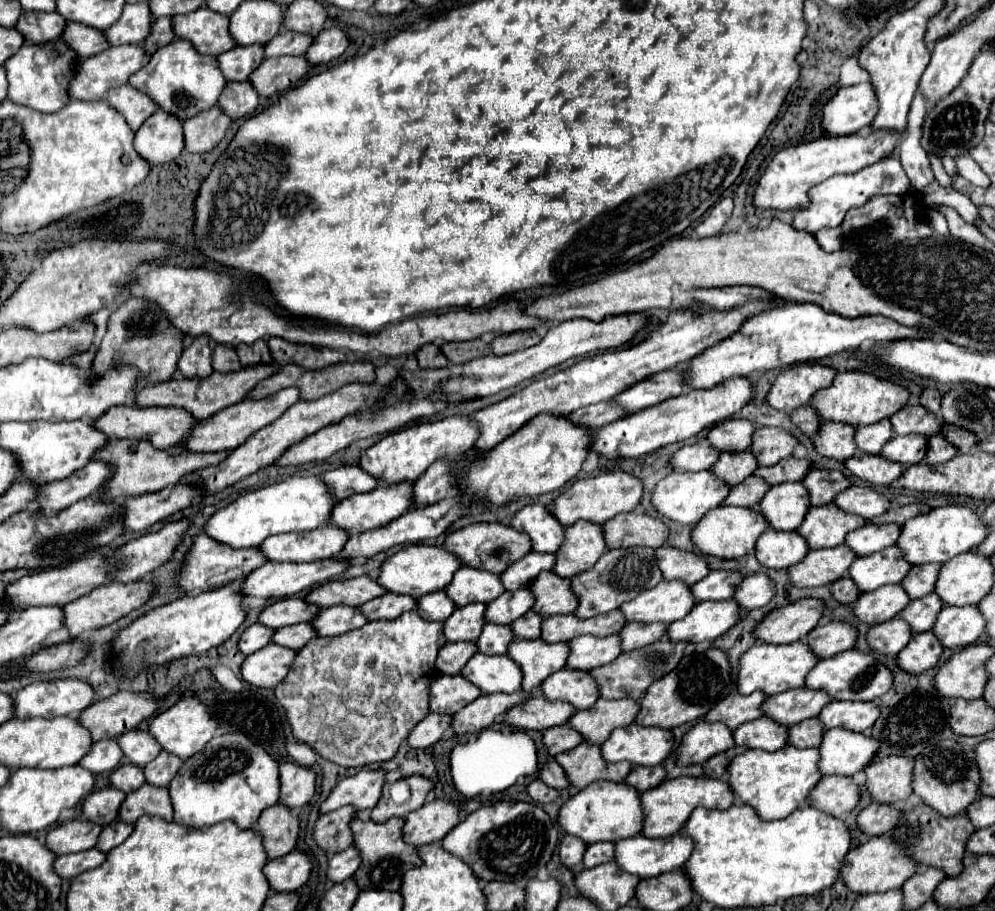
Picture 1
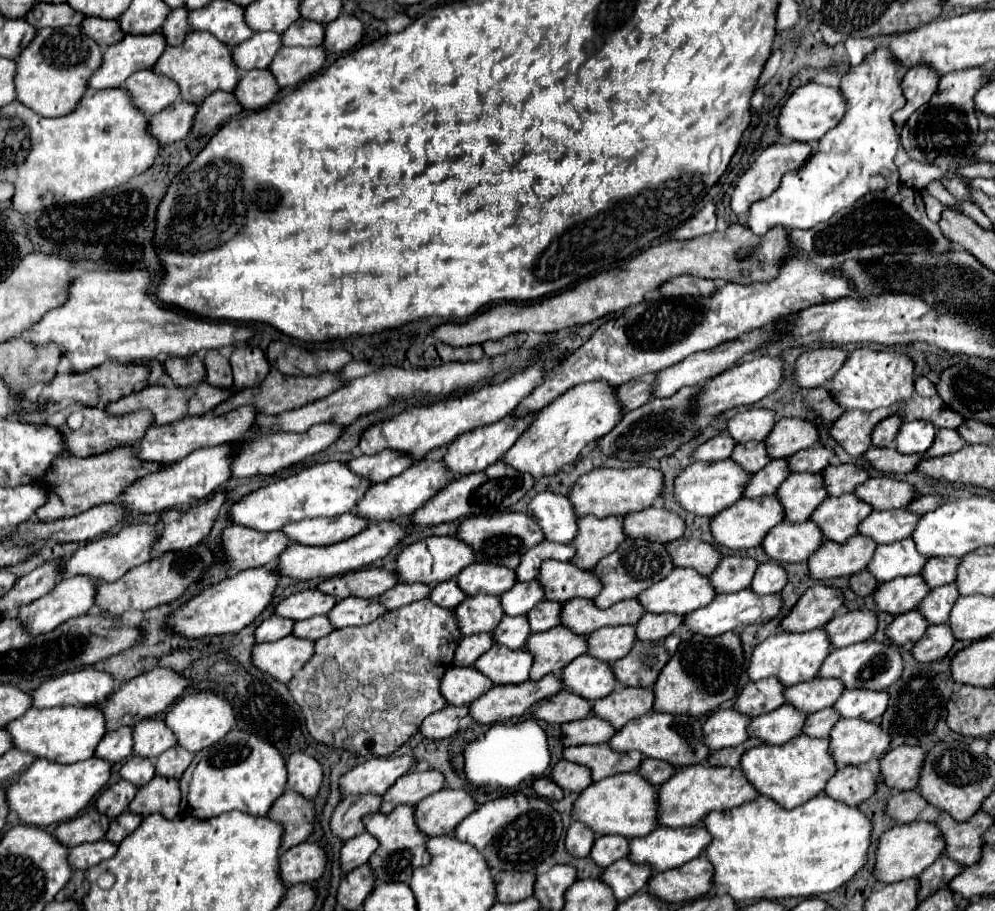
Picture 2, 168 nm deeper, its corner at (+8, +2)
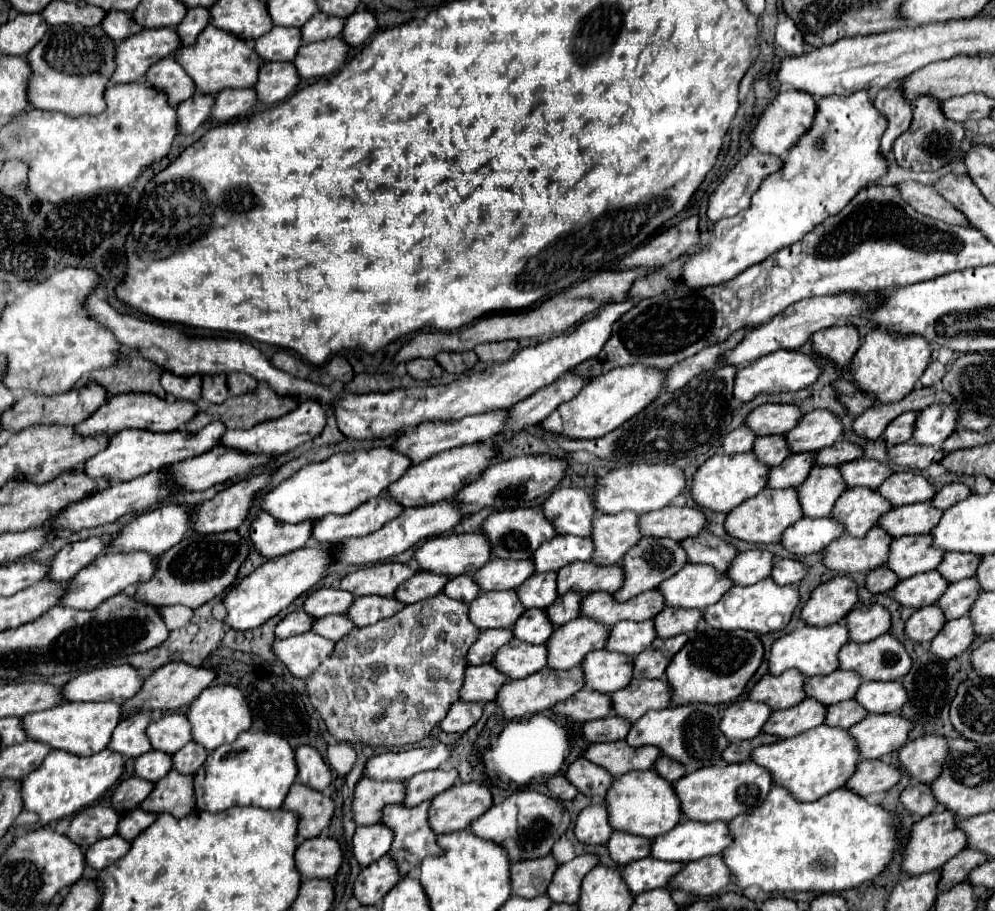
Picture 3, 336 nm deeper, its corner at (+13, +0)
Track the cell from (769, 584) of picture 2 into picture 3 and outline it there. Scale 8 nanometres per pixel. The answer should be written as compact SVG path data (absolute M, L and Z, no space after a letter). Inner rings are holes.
M781 558L775 562L773 566L773 572L771 572L771 578L781 584L781 586L787 586L787 584L799 584L807 574L807 566L795 558Z

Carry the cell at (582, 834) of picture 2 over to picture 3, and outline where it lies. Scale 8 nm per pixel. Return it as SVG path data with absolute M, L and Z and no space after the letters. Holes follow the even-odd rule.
M605 802L587 806L581 810L575 822L575 836L583 844L605 844L611 836L613 828L609 826L609 816L605 810Z

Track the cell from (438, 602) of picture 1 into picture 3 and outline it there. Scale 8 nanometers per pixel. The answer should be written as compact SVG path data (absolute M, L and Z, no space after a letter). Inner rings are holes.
M461 574L461 576L455 576L447 582L445 590L443 590L449 598L455 598L455 600L463 600L463 602L473 602L481 588L477 586L477 582L473 580L473 576L469 574Z

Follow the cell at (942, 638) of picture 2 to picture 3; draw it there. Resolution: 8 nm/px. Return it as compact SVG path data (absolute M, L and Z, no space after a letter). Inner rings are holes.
M963 616L957 620L949 620L945 628L933 638L933 644L929 650L939 658L949 660L969 650L975 638L977 634L973 630L973 620L969 616Z

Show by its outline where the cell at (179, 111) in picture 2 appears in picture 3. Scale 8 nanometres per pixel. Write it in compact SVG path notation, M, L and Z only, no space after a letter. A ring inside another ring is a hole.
M197 92L189 100L181 102L177 106L177 116L179 116L179 132L183 134L193 134L199 124L203 124L211 116L211 108L215 104L215 96L211 94L201 94Z

